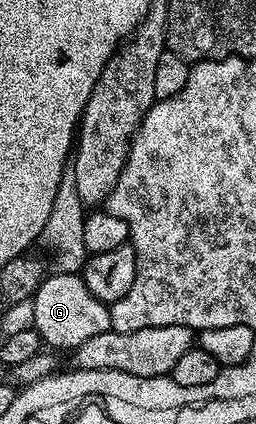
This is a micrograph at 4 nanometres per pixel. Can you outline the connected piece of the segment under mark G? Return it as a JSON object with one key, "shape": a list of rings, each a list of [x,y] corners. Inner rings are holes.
{"shape":[[[59,270],[53,272],[53,276],[52,273],[45,275],[30,301],[30,311],[34,314],[32,327],[40,335],[41,341],[52,350],[74,350],[97,334],[111,332],[109,305],[90,294],[83,275]]]}

